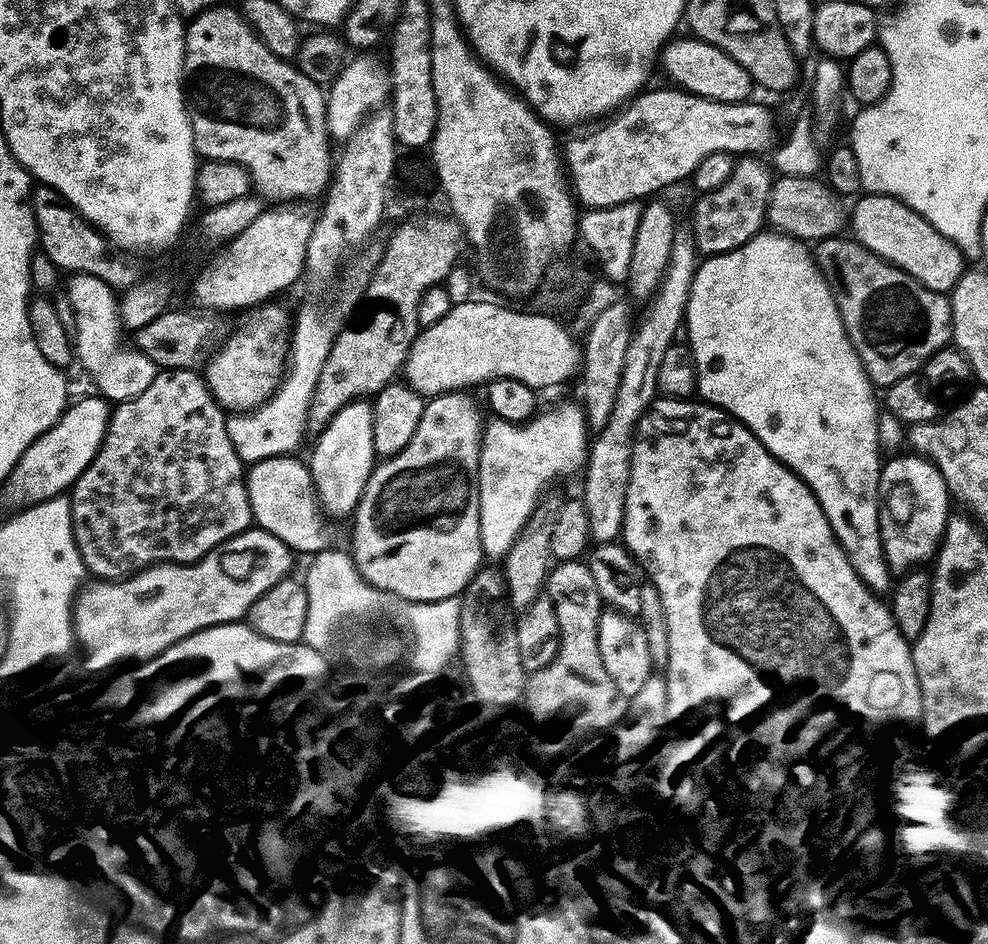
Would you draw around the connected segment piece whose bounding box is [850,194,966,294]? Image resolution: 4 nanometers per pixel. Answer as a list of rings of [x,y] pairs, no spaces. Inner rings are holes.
[[[865,195],[855,201],[856,209],[850,212],[850,228],[854,230],[855,239],[866,250],[873,252],[878,258],[898,266],[906,274],[910,274],[922,286],[935,292],[950,294],[958,286],[966,271],[966,257],[947,240],[926,218],[919,216],[910,206],[892,196]]]

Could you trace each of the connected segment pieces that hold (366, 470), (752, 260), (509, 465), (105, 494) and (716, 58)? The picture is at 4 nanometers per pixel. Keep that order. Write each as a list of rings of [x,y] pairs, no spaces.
[[[368,402],[347,404],[329,422],[327,430],[319,433],[317,440],[320,441],[312,452],[310,467],[321,509],[329,517],[330,515],[351,517],[360,504],[360,499],[364,497],[372,473],[376,471],[378,457],[374,446],[372,409],[373,405]]]
[[[765,230],[754,237],[746,246],[734,250],[730,254],[713,256],[705,259],[700,265],[694,278],[694,286],[688,303],[686,317],[687,343],[692,349],[692,356],[696,360],[696,378],[698,381],[698,396],[703,403],[720,408],[735,416],[737,420],[747,426],[758,439],[764,443],[766,450],[774,459],[785,464],[791,472],[800,477],[811,488],[816,501],[822,506],[838,542],[844,548],[844,553],[850,558],[854,570],[860,575],[865,586],[877,594],[884,594],[893,587],[894,573],[888,567],[888,559],[884,553],[882,530],[880,529],[880,474],[882,459],[880,460],[880,424],[876,419],[882,416],[882,408],[876,405],[877,389],[869,380],[850,338],[846,334],[846,326],[842,322],[842,314],[838,310],[836,300],[832,296],[832,286],[824,280],[820,268],[816,264],[809,245],[794,237],[785,236],[775,230]]]
[[[579,403],[564,404],[548,416],[548,440],[520,440],[521,429],[505,420],[492,418],[487,421],[480,441],[480,513],[482,514],[482,546],[485,557],[503,561],[509,550],[518,542],[522,530],[545,499],[548,487],[559,476],[572,476],[587,465],[590,455],[590,429]]]
[[[196,370],[161,371],[154,378],[154,382],[150,382],[149,388],[135,393],[124,404],[115,405],[112,421],[108,423],[104,445],[100,447],[100,452],[82,474],[76,487],[71,489],[70,499],[76,545],[89,573],[100,582],[127,580],[128,577],[138,572],[145,572],[147,568],[155,568],[158,564],[196,564],[215,548],[221,548],[226,542],[249,531],[254,524],[246,481],[246,465],[238,458],[238,450],[234,450],[234,442],[230,442],[228,416],[219,402],[213,398],[212,392],[208,389],[207,379]]]
[[[673,39],[662,52],[662,68],[664,64],[665,74],[676,83],[673,85],[677,89],[723,104],[747,104],[753,99],[754,85],[750,74],[746,74],[746,70],[742,70],[742,66],[738,66],[734,58],[714,46],[705,44],[703,40],[680,39]]]

